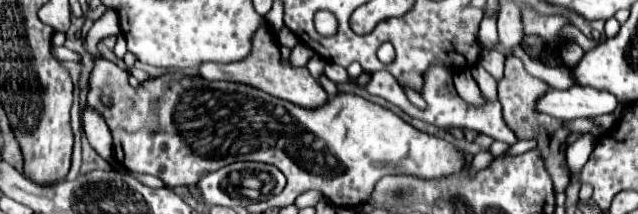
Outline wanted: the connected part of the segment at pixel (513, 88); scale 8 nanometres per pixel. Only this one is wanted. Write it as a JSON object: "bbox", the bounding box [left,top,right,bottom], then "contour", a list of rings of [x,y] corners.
{"bbox":[498,56,570,194],"contour":[[[518,56],[506,58],[504,78],[498,82],[498,98],[504,108],[504,120],[510,126],[510,130],[516,134],[518,140],[536,140],[538,142],[538,152],[552,176],[554,190],[560,194],[560,192],[566,192],[566,186],[570,182],[568,168],[566,168],[566,148],[568,148],[570,130],[564,128],[564,120],[550,118],[548,114],[540,114],[536,110],[538,98],[542,98],[542,94],[546,94],[548,90],[550,90],[550,86],[544,80],[534,78],[524,68],[524,62]]]}

